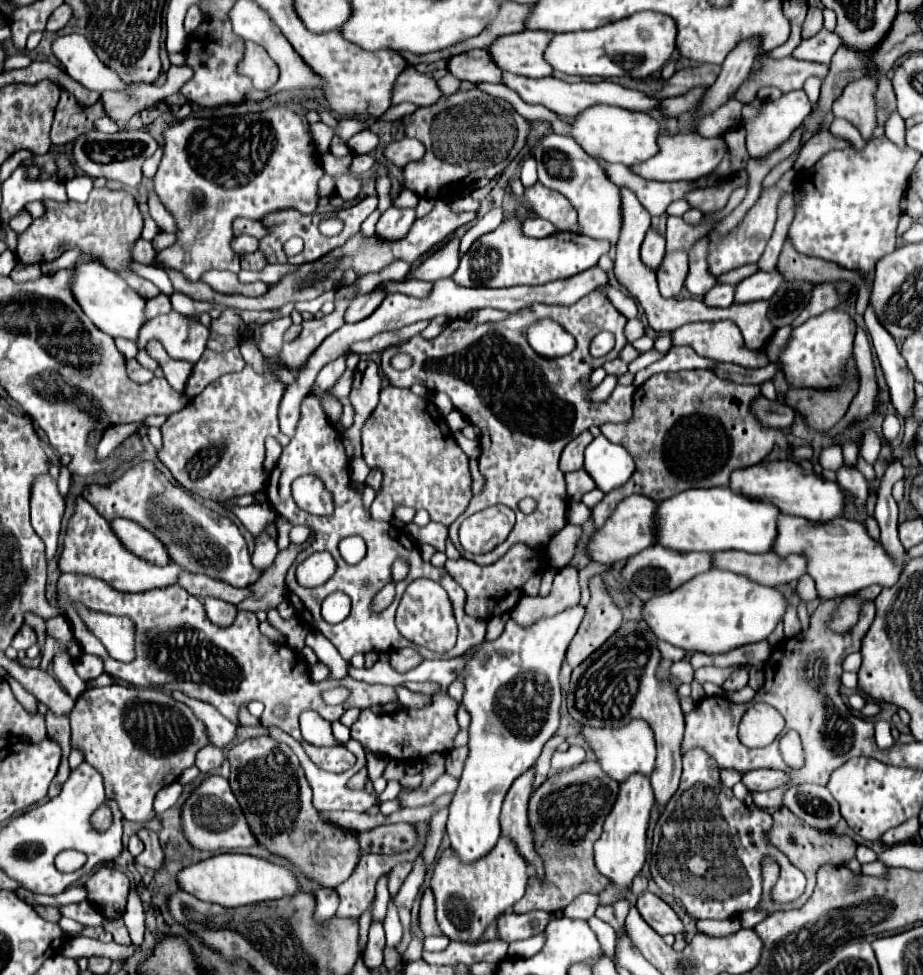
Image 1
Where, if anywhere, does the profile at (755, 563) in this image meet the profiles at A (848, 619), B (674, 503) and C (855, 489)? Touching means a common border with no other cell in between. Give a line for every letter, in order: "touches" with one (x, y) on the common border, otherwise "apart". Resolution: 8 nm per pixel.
A: apart
B: touches (741, 550)
C: apart

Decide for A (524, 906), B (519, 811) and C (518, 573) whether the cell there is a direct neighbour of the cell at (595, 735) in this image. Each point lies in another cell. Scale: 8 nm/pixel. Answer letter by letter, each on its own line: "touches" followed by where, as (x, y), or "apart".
A: touches (605, 771)
B: apart
C: apart

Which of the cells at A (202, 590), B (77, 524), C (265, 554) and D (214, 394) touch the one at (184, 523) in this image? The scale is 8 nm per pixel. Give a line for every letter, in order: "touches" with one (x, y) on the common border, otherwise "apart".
A: touches (216, 578)
B: touches (95, 509)
C: touches (253, 564)
D: touches (189, 493)

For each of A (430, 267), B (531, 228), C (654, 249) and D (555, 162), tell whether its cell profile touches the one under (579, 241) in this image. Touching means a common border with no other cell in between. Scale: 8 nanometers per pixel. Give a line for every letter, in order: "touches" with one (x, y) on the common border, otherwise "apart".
A: touches (457, 267)
B: touches (533, 237)
C: apart
D: touches (595, 238)

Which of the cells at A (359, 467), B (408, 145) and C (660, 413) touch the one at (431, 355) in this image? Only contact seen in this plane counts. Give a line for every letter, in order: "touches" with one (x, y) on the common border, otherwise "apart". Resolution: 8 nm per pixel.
A: apart
B: apart
C: touches (618, 422)

